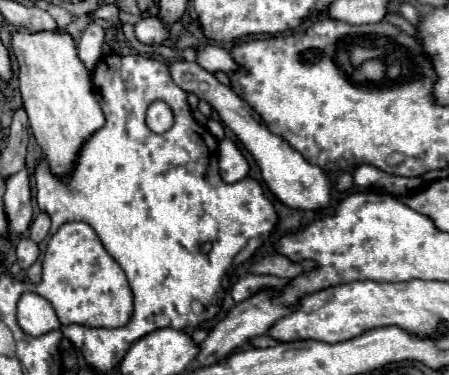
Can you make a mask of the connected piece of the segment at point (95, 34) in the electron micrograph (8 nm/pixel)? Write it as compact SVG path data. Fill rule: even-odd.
M90 24L84 30L84 36L80 40L80 60L86 64L86 68L92 72L94 64L102 58L102 44L104 44L104 30L98 24Z

